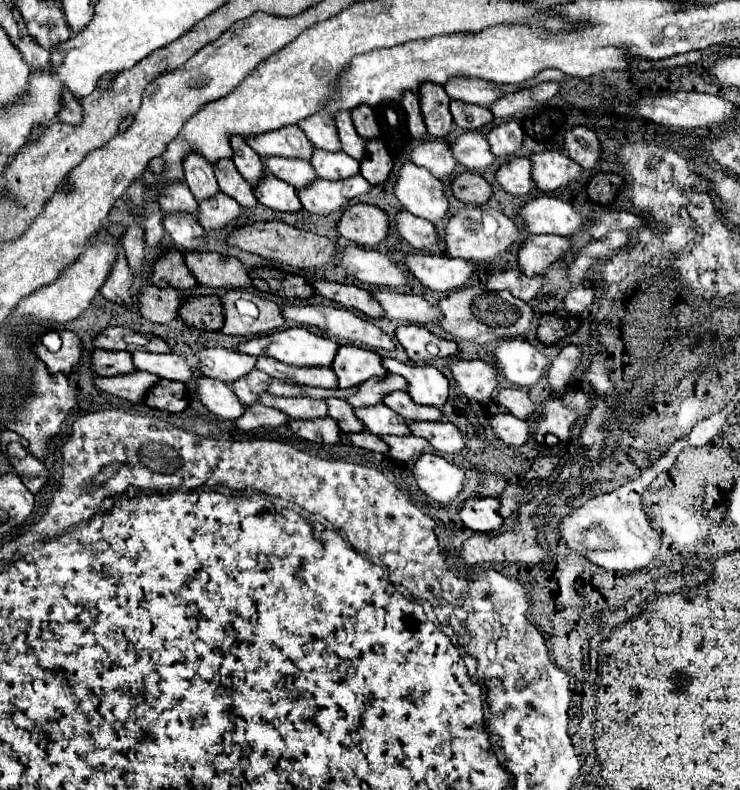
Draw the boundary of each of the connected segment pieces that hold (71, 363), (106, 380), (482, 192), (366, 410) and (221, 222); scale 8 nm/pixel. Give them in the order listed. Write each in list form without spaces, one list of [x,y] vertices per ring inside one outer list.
[[[59,329],[59,335],[61,335],[63,347],[57,353],[47,351],[39,341],[33,345],[33,353],[49,367],[49,371],[69,373],[77,365],[77,361],[81,357],[81,343],[75,337],[75,333],[71,333],[67,329]]]
[[[135,371],[135,373],[127,373],[127,375],[115,375],[115,377],[95,377],[93,385],[115,397],[127,399],[131,403],[139,403],[145,399],[147,391],[157,381],[159,381],[159,377],[153,373]]]
[[[469,171],[453,177],[449,189],[459,201],[469,203],[469,205],[483,205],[493,195],[489,183],[481,175],[469,173]]]
[[[383,403],[355,409],[355,417],[363,423],[365,431],[373,435],[409,435],[407,421]]]
[[[217,193],[213,199],[207,199],[205,203],[199,201],[197,221],[203,229],[221,229],[239,215],[241,215],[241,205],[231,197]]]

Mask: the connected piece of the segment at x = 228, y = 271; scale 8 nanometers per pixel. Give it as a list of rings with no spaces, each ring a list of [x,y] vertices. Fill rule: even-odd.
[[[183,253],[185,263],[199,285],[215,287],[215,289],[241,289],[251,285],[247,269],[235,257],[219,255],[219,253]]]

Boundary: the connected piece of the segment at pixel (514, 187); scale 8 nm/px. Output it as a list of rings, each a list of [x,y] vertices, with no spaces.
[[[525,157],[509,159],[495,171],[495,177],[499,185],[511,195],[529,195],[537,189],[531,179],[531,161]]]

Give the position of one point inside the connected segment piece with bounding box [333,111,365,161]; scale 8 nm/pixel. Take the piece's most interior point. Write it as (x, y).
(352, 144)

